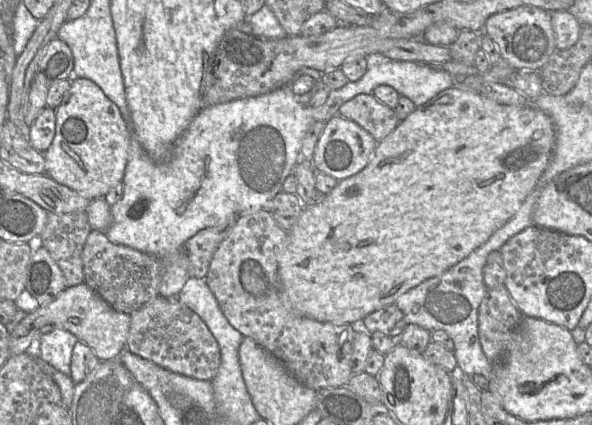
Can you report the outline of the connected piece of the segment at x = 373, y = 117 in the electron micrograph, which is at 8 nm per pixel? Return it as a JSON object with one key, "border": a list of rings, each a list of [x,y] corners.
{"border":[[[372,93],[359,94],[343,103],[338,114],[360,125],[378,143],[386,138],[400,122],[395,109],[380,102]]]}

